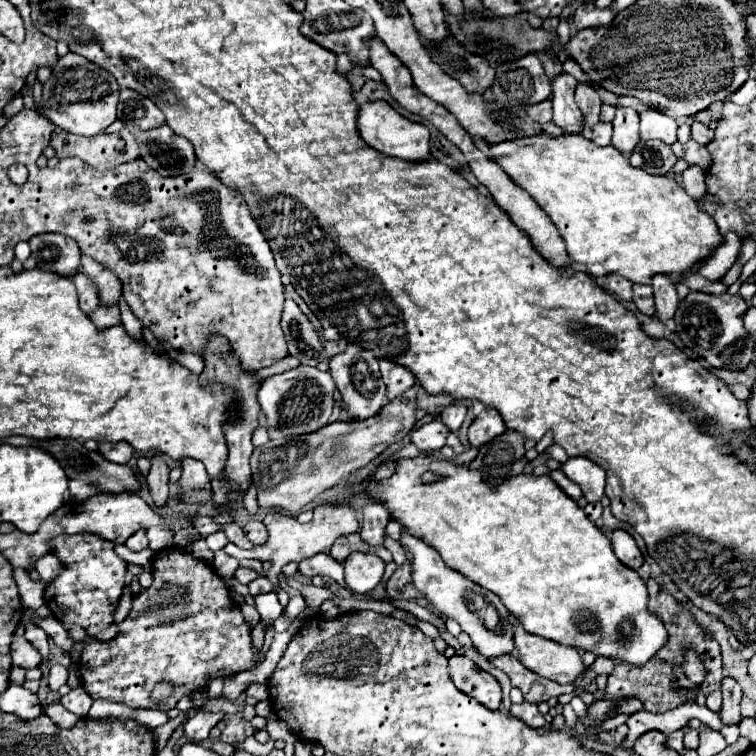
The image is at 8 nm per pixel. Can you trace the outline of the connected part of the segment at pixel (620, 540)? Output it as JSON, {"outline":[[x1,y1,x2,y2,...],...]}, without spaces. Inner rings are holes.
{"outline":[[615,530,611,534,611,542,613,542,613,552,615,556,629,568,637,570,643,564,643,556,633,540,633,536,627,530]]}

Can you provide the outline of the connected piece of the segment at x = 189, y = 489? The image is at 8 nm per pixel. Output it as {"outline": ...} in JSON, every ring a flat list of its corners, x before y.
{"outline":[[181,460,181,496,189,502,203,502,211,496,211,480,205,472,205,466,197,460]]}

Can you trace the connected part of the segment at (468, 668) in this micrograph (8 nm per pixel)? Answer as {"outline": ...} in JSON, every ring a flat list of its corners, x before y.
{"outline":[[463,654,451,656,449,674,461,692,475,698,479,704,485,704,491,710,499,710,499,706,501,706,499,682,489,672,485,672,477,664,473,664,473,660,469,660]]}

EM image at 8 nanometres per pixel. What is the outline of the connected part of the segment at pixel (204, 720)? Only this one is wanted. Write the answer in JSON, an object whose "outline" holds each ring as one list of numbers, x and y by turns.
{"outline":[[199,712,195,714,193,718,189,718,185,722,185,738,189,742,201,742,209,736,209,730,219,722,223,720,223,712,219,714,211,714,211,712]]}

